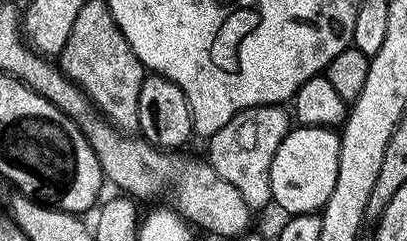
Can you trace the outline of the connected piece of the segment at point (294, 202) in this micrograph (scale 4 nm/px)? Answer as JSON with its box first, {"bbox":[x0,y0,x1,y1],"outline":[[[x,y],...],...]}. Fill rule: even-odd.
{"bbox":[271,124,339,216],"outline":[[[299,124],[288,130],[285,140],[281,140],[281,148],[277,148],[277,156],[273,156],[271,196],[274,205],[279,205],[287,216],[304,213],[308,206],[303,198],[309,197],[310,194],[322,195],[329,186],[328,179],[319,178],[315,170],[333,172],[338,163],[339,134],[334,129]]]}

